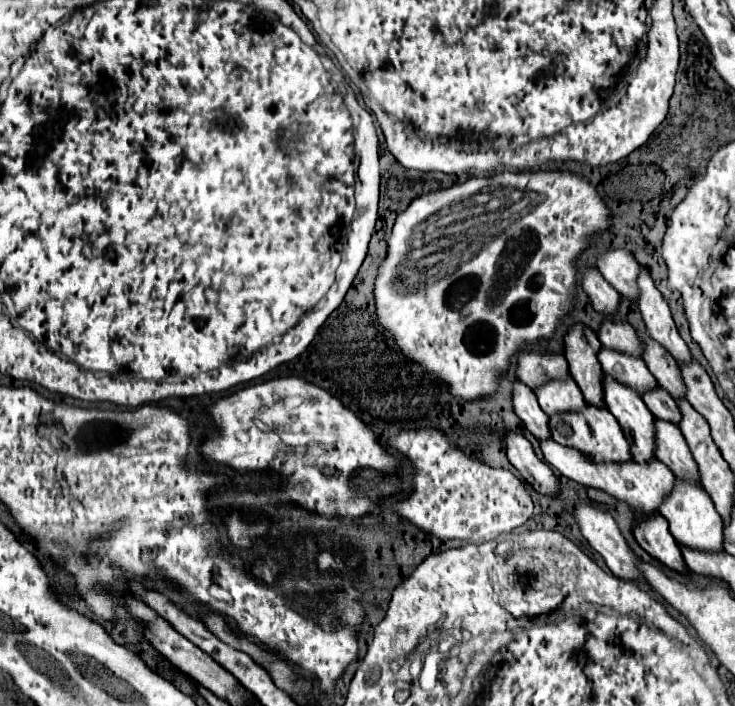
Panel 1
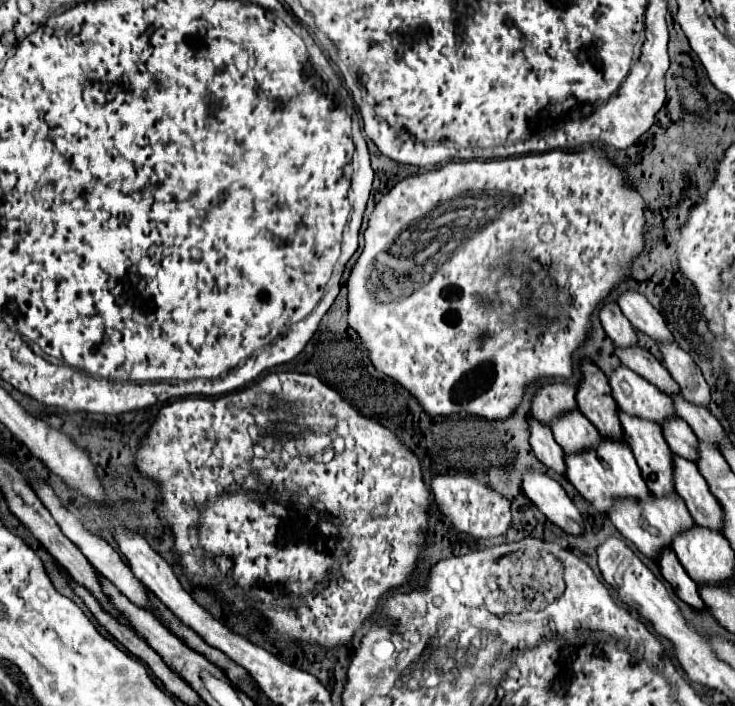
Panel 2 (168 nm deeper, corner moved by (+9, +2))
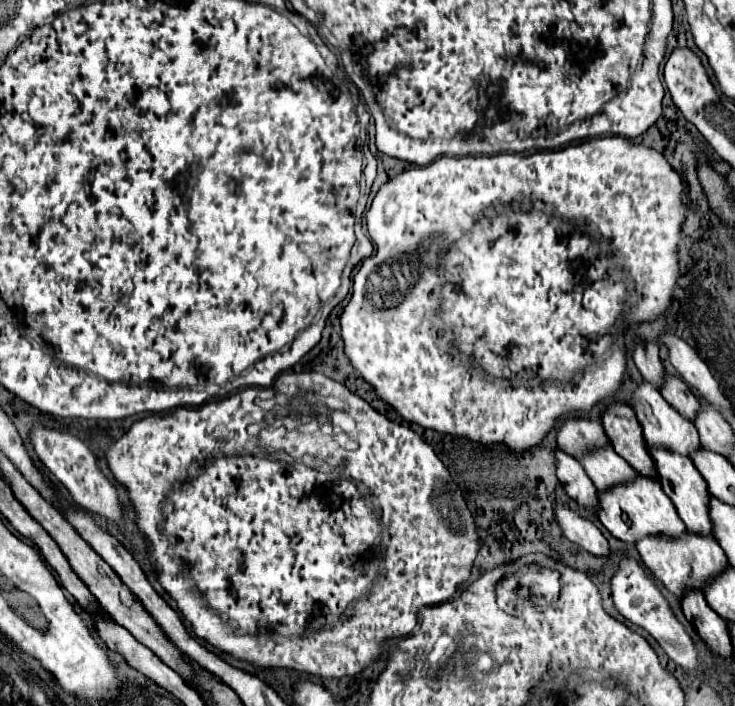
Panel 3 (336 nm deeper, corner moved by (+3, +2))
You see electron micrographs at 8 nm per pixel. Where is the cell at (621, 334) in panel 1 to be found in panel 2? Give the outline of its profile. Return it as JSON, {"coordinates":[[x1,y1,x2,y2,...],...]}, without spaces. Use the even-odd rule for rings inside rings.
{"coordinates":[[639,346,615,348,615,356,621,360,623,366,631,368,639,376,643,376,645,380,653,382,663,392,667,392,667,394,669,392,679,392,677,382,669,376,669,372,665,372,661,362,653,354,649,354,645,348,639,348]]}

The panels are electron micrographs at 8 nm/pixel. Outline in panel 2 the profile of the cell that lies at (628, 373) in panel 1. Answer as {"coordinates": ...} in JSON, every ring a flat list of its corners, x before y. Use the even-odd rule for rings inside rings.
{"coordinates":[[619,366,609,374,609,384,619,408,633,416,647,416,653,422,675,416,673,408,669,408,669,404,673,404,669,396,625,366]]}

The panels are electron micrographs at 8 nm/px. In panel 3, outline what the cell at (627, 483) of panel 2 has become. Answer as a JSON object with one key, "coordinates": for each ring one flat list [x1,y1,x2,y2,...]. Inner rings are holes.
{"coordinates":[[637,476,637,480,629,484,615,486,607,492,599,492,599,520,601,524,621,542,625,544,635,544,637,540,645,536,671,536,671,538,681,538,685,536,687,528,683,520,679,520,679,514,675,510,675,504,671,502,669,496,665,496,663,488,659,488,659,482,647,476]]}

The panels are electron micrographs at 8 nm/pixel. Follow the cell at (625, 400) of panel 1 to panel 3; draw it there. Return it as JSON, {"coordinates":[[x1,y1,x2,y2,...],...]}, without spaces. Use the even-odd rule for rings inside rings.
{"coordinates":[[649,446,649,452,657,464,657,474,659,474,659,484,667,496,671,496,681,520,685,522,687,530,699,536,713,536,713,522,709,516,709,490,707,482,703,476,699,476,699,470,693,466,689,458,683,458,675,452,667,450,655,450]]}

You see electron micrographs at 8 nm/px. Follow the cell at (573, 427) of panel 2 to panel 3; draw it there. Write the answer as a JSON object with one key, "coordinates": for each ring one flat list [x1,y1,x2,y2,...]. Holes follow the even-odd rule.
{"coordinates":[[611,446,587,452,579,462,599,492,607,492,609,488,615,488,615,484,623,484,627,480,631,482,637,476,637,472,619,454,615,454]]}

